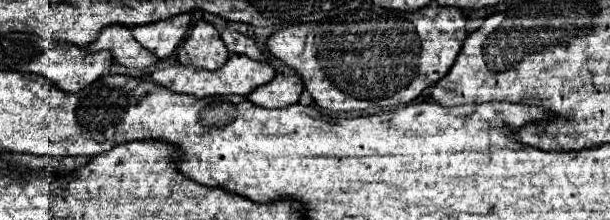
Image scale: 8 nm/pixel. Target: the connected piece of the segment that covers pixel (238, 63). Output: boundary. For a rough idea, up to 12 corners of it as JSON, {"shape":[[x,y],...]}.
{"shape":[[233,54],[207,72],[207,94],[247,96],[273,80],[269,64]]}

